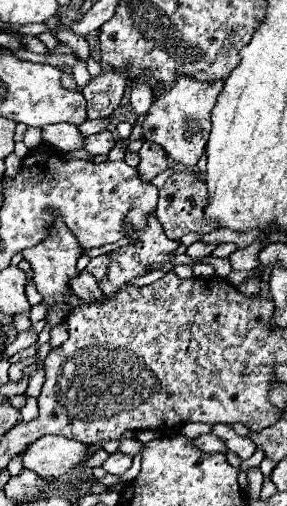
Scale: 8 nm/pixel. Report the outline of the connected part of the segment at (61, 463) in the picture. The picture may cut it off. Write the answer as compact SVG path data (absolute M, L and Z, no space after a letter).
M42 436L22 452L22 466L40 478L58 478L84 462L88 446L60 436Z

